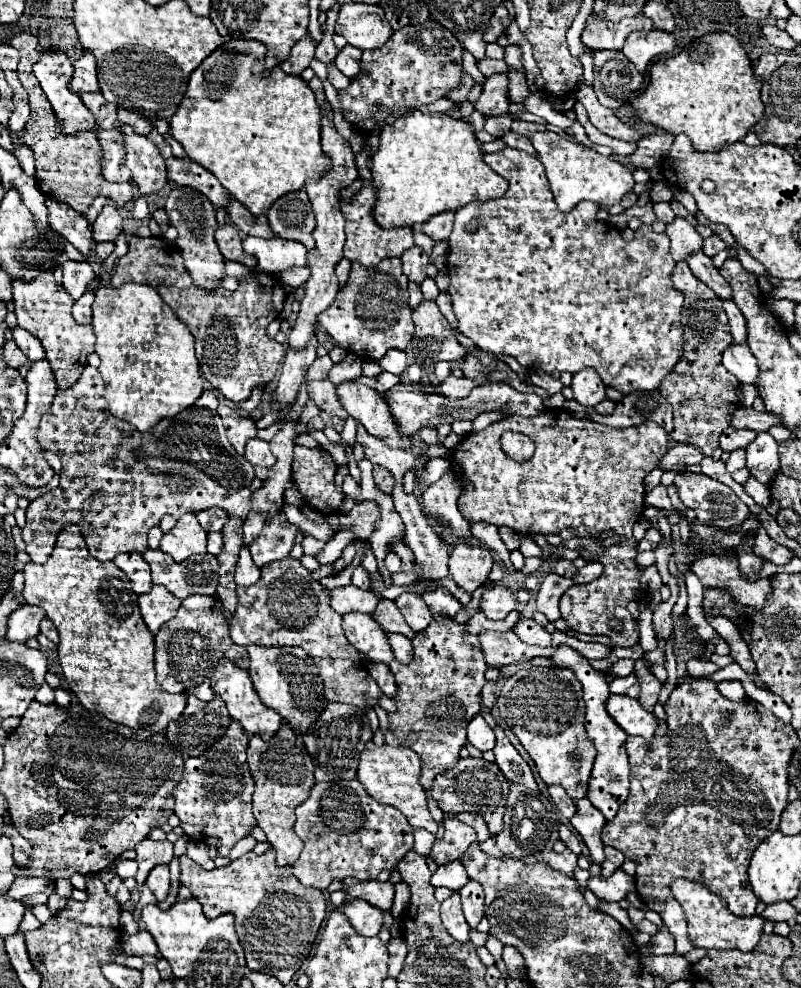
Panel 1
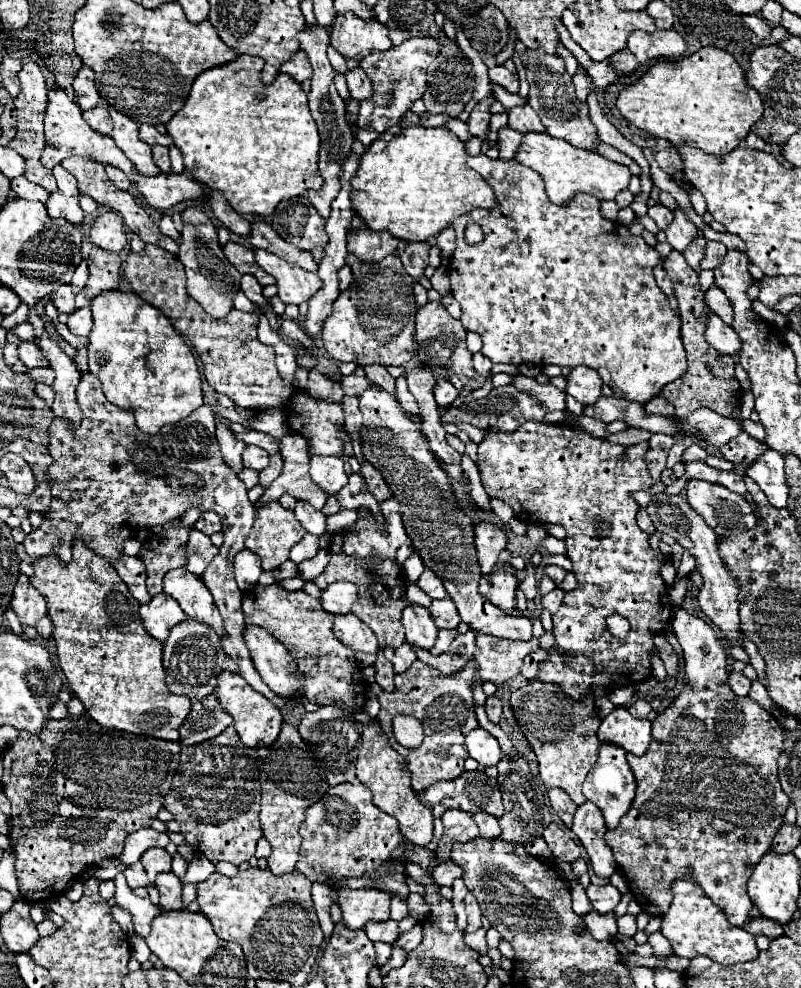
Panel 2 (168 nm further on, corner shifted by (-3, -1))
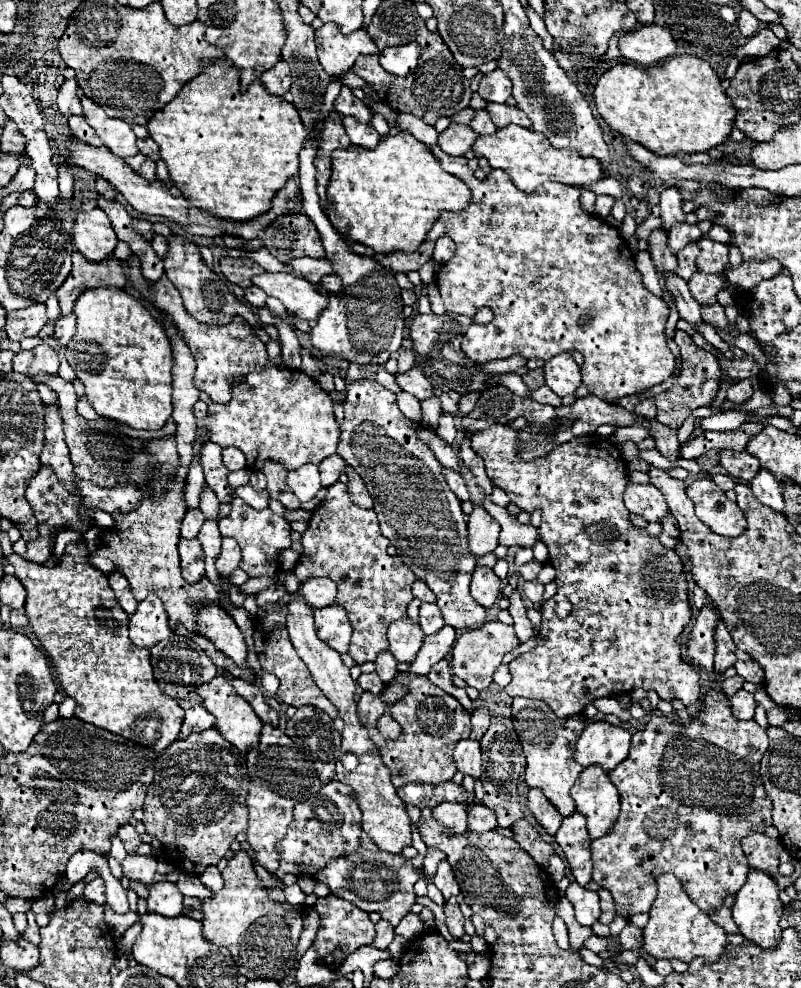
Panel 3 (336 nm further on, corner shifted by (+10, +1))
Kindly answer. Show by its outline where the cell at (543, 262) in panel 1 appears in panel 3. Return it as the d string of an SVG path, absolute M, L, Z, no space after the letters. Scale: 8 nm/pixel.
M432 146L432 152L436 152L436 156L438 156L438 160L440 160L440 164L442 164L444 170L448 170L454 176L458 176L460 180L464 180L468 184L468 188L472 190L472 202L468 204L468 208L464 208L460 212L442 212L440 214L440 220L446 226L446 236L450 236L456 242L456 254L446 264L440 266L438 280L436 280L440 296L442 296L444 306L446 306L448 312L464 314L464 316L474 316L476 310L482 308L482 306L488 306L494 312L494 320L490 324L484 324L484 326L470 324L468 326L468 332L462 338L462 350L466 352L466 356L470 360L474 360L474 362L488 362L488 360L496 360L496 358L508 358L512 354L520 354L524 358L550 360L558 352L578 350L584 356L582 382L588 386L588 390L594 396L602 398L606 402L616 402L618 398L644 392L646 388L650 388L654 384L660 384L660 382L664 382L664 380L670 378L670 374L672 374L672 370L676 366L676 360L674 360L670 348L666 346L666 334L664 334L670 310L668 310L668 306L666 306L664 300L660 300L658 296L654 296L642 284L642 274L636 270L634 256L628 250L628 246L626 246L624 238L620 236L620 232L614 226L606 224L602 218L598 218L594 214L590 216L588 212L582 210L582 206L580 206L580 188L576 188L576 186L564 186L564 184L542 184L536 192L526 194L526 192L522 192L522 190L518 190L514 186L514 182L510 180L508 172L504 172L504 170L490 170L490 174L484 180L478 180L474 176L474 172L468 168L468 160L464 156L448 156L446 152L440 150L440 146Z

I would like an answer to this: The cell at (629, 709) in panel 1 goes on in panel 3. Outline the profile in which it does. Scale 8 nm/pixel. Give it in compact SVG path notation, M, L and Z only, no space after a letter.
M592 720L580 734L574 756L584 768L600 764L610 772L628 756L630 742L632 734L626 728L614 726L606 720Z

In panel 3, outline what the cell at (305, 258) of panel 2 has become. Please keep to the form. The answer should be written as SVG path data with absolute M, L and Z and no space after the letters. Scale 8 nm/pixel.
M294 258L294 260L288 260L286 266L290 266L296 274L300 274L312 284L318 284L324 274L332 272L332 266L328 264L326 258L318 258L318 260L316 258Z

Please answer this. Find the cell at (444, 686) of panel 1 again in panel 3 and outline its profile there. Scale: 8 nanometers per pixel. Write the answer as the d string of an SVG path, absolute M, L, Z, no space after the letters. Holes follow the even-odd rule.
M398 672L398 678L408 684L408 692L404 698L396 700L394 704L386 704L386 700L382 700L382 694L362 692L358 702L358 718L368 728L370 738L378 746L384 764L390 768L392 784L400 788L410 782L440 784L452 780L456 772L452 748L456 740L470 736L470 712L466 712L454 696L434 686L426 676ZM382 714L390 714L402 726L402 736L398 740L380 738L376 730L376 720Z

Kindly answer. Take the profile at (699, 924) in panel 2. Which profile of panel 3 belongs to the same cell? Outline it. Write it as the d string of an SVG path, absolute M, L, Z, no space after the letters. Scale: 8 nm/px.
M660 874L658 882L658 896L650 908L650 920L644 928L644 948L654 958L678 958L682 962L690 962L698 956L706 958L708 962L720 960L728 946L726 932L718 924L714 924L708 914L704 914L686 894L682 882L674 874Z

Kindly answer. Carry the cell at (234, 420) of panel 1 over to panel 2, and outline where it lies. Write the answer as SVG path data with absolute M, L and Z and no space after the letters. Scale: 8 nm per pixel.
M219 424L219 426L217 426L217 442L219 442L219 446L221 446L221 456L223 456L225 464L229 464L231 470L235 470L235 474L241 472L241 470L243 470L241 452L245 450L245 444L239 442L239 440L233 436L233 432L231 432L231 428L229 428L227 424Z

